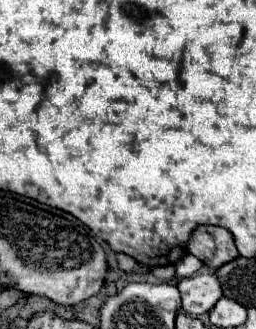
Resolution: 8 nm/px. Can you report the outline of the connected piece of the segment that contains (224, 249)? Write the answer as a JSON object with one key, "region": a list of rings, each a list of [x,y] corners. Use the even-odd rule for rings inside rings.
{"region":[[[198,226],[190,238],[188,252],[216,270],[238,256],[234,236],[220,226]]]}

